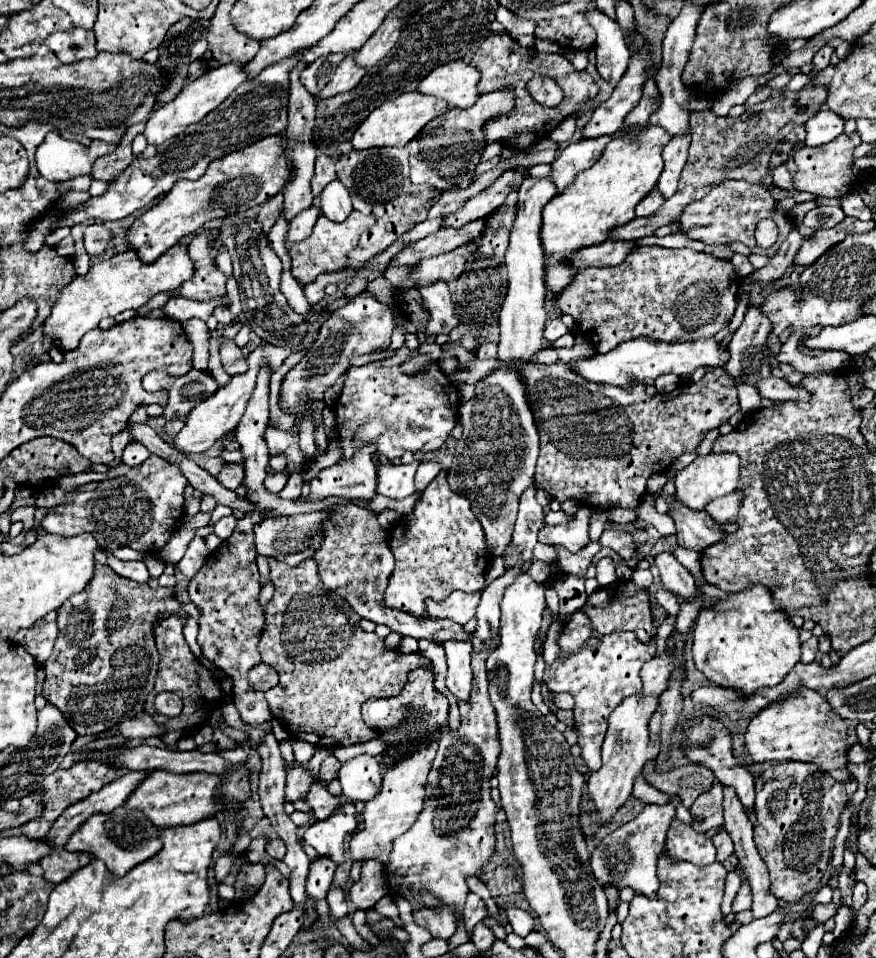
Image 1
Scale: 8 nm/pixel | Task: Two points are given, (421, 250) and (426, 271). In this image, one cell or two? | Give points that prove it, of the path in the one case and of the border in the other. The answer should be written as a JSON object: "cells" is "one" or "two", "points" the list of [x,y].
{"cells":"two","points":[[413,266],[417,266],[424,259],[446,254],[448,251],[453,251],[471,241],[477,241]]}

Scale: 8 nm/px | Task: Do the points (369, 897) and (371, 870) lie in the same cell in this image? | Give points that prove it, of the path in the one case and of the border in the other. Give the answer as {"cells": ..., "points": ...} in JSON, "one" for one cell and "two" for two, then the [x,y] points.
{"cells":"one","points":[[371,884]]}

